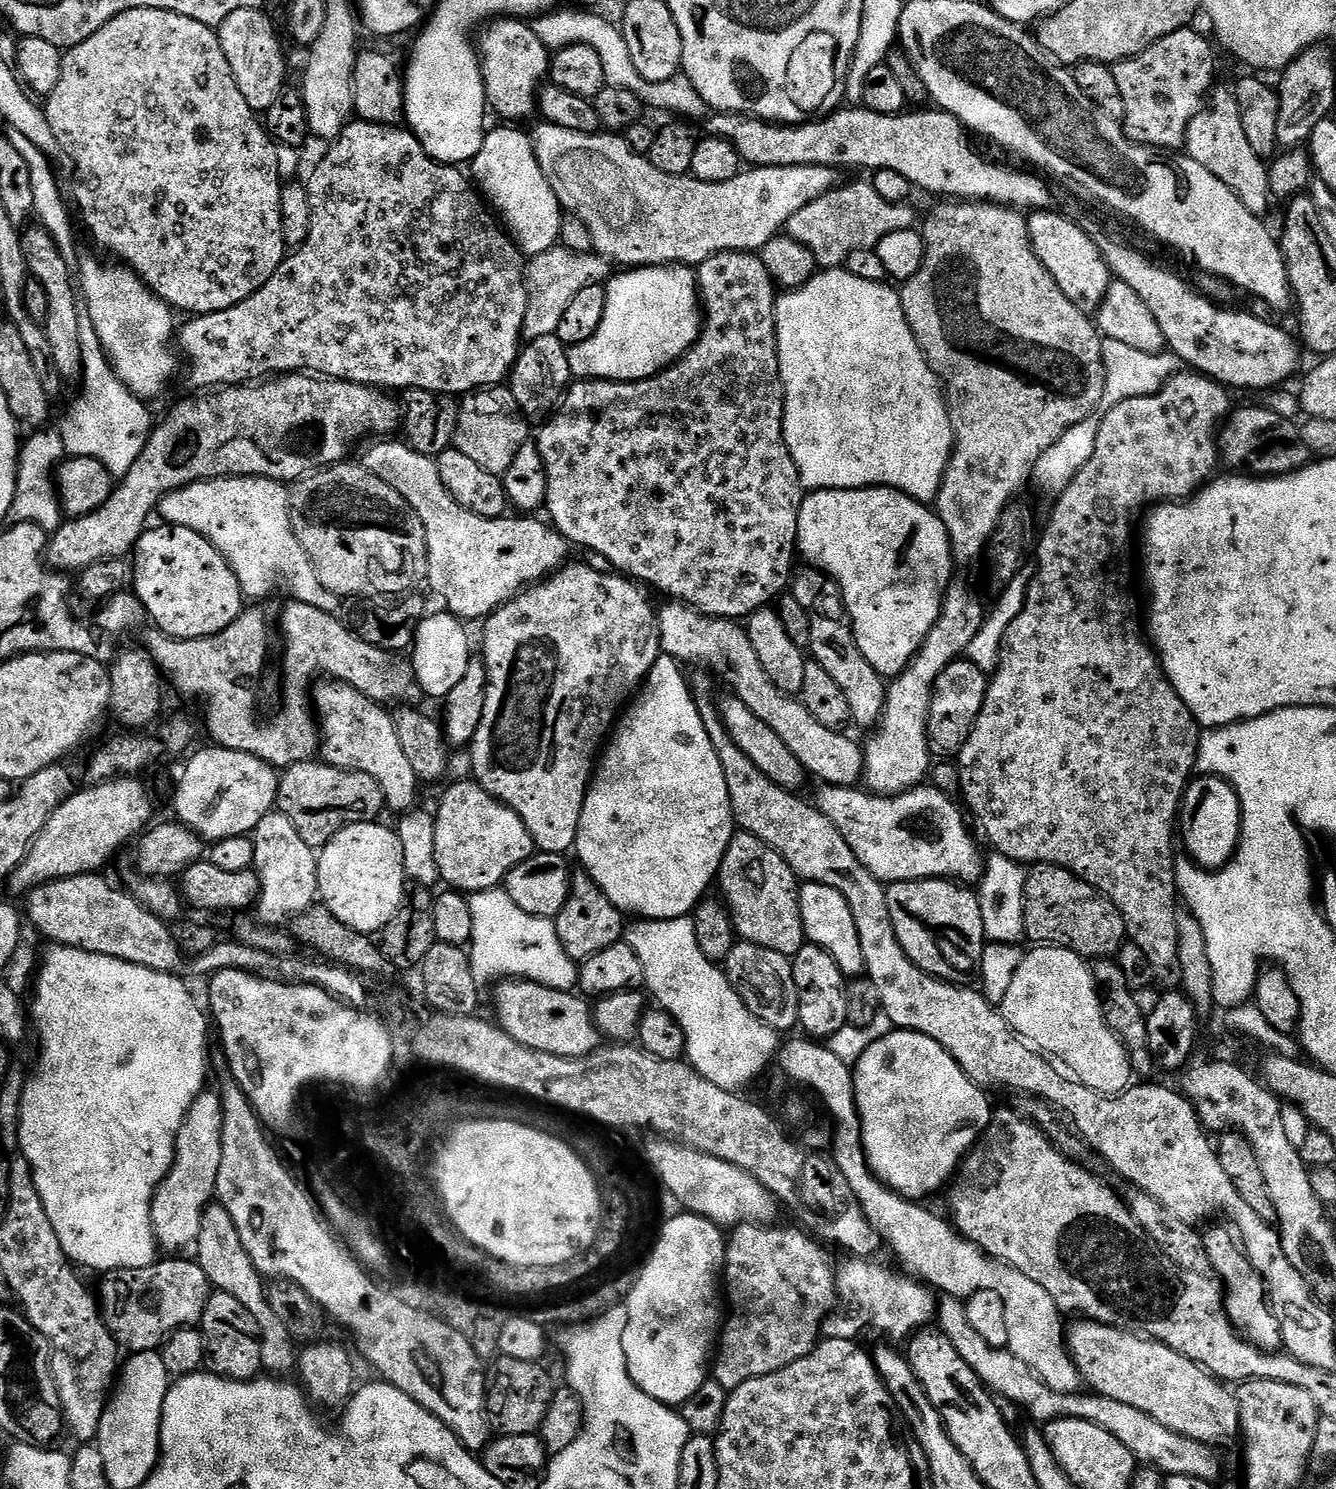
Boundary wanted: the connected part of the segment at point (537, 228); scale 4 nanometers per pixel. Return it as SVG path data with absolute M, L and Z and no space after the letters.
M516 126L502 127L506 128L491 129L485 135L482 150L470 162L470 176L491 211L502 218L517 248L531 258L557 247L562 209L554 190L550 190L550 182L546 182L546 174L542 174L542 166L538 166L529 133L519 132Z

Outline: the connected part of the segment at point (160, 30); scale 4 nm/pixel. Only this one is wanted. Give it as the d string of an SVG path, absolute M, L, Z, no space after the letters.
M126 10L118 14L118 18L106 22L106 26L86 38L86 42L67 49L63 57L58 86L54 86L54 90L46 97L43 110L48 116L50 130L54 130L59 151L72 159L72 168L76 171L76 177L72 180L72 196L77 206L84 211L84 224L93 242L113 252L117 256L115 259L131 268L155 296L181 313L203 314L233 308L266 286L286 255L280 209L282 181L275 153L277 145L268 135L267 127L261 121L260 124L256 121L259 120L257 113L252 111L246 98L242 98L242 90L238 90L238 82L234 82L230 62L226 62L217 29L170 10Z

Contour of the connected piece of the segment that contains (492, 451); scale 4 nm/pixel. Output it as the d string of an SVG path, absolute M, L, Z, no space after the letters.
M497 386L471 393L459 401L460 417L456 423L454 446L466 458L490 474L503 477L515 461L519 448L530 440L529 421L522 415L511 387Z

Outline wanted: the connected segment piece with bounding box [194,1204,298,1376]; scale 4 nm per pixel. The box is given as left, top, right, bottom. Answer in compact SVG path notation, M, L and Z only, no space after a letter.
M211 1204L205 1210L199 1233L196 1236L194 1250L197 1264L202 1266L212 1286L219 1292L237 1298L242 1306L254 1316L260 1330L260 1362L261 1367L271 1375L284 1376L297 1367L298 1356L295 1341L291 1338L284 1322L274 1313L269 1304L267 1289L263 1276L253 1264L253 1260L245 1252L237 1227L230 1214L219 1204Z

